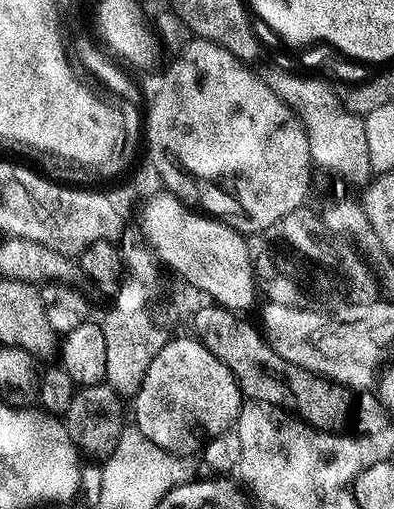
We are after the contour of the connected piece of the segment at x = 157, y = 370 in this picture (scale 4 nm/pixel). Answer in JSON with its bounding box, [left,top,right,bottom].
[134,336,242,455]

